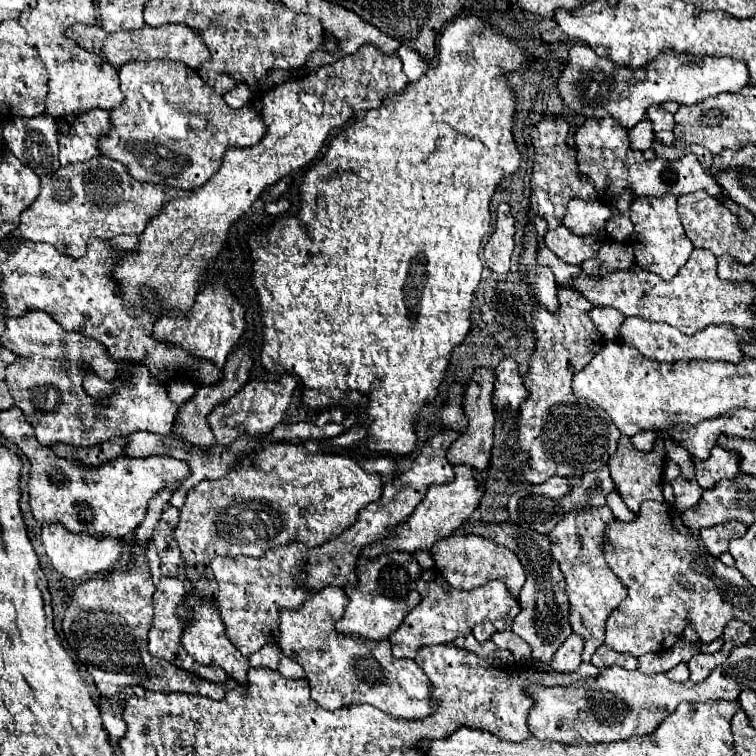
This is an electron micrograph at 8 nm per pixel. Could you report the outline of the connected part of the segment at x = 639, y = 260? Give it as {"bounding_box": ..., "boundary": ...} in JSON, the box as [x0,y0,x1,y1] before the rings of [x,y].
{"bounding_box":[628,194,694,280],"boundary":[[[666,194],[664,198],[638,198],[630,206],[630,220],[634,224],[634,232],[628,238],[628,244],[634,250],[636,264],[660,276],[662,280],[670,280],[672,276],[676,276],[676,272],[686,264],[686,258],[694,248],[688,242],[680,224],[676,212],[676,198],[672,194]]]}

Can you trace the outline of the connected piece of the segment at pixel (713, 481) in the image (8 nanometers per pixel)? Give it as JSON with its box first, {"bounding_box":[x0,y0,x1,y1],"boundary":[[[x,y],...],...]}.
{"bounding_box":[694,446,740,488],"boundary":[[[716,446],[708,460],[700,462],[694,458],[696,480],[702,488],[712,488],[724,478],[736,478],[740,474],[740,456],[734,450]]]}

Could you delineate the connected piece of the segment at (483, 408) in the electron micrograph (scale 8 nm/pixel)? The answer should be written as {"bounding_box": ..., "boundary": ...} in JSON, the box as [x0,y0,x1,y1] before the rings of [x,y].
{"bounding_box":[448,368,494,474],"boundary":[[[476,368],[466,394],[464,394],[464,414],[468,416],[468,428],[460,434],[458,440],[452,442],[448,450],[450,464],[468,464],[474,468],[474,474],[482,474],[490,466],[490,450],[492,450],[492,430],[494,430],[494,406],[492,406],[492,390],[494,390],[494,372],[490,368]]]}

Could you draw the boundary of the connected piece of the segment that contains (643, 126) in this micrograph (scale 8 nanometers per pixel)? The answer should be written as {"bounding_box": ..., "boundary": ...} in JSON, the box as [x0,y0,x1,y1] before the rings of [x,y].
{"bounding_box":[630,120,654,150],"boundary":[[[648,120],[638,122],[632,130],[630,130],[630,142],[634,150],[648,150],[652,146],[654,140],[654,132],[652,132],[652,124]]]}

